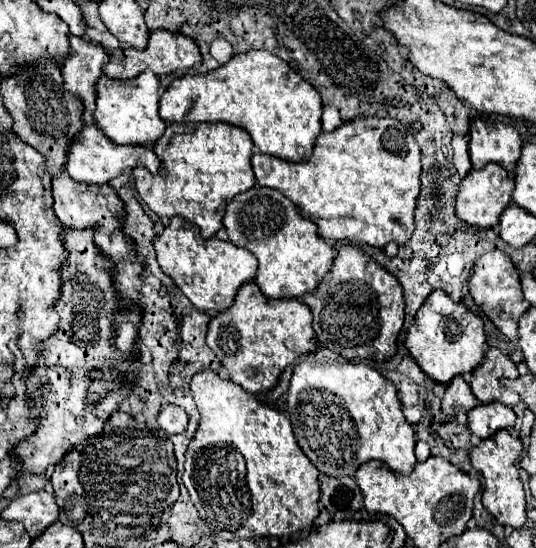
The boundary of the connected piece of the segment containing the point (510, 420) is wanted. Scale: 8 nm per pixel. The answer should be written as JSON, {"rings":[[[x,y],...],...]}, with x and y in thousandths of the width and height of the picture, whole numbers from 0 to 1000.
{"rings":[[[918,734],[918,737],[892,737],[873,752],[873,781],[892,799],[914,799],[933,785],[951,785],[963,770],[963,755],[955,745]]]}

